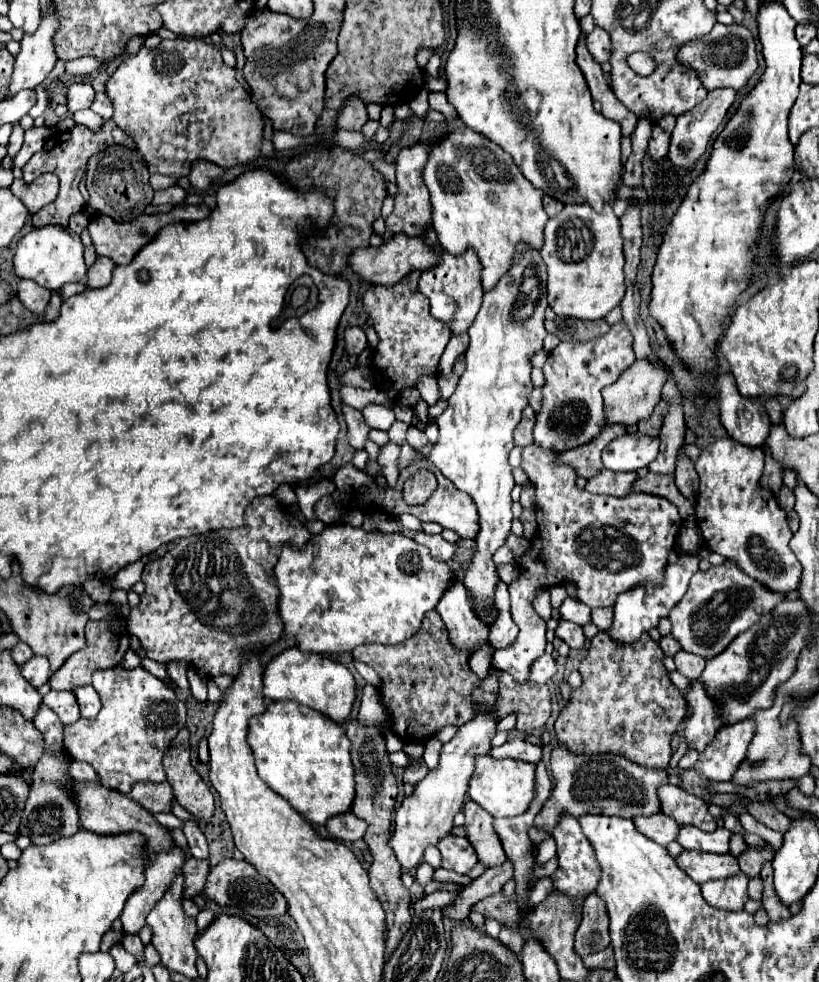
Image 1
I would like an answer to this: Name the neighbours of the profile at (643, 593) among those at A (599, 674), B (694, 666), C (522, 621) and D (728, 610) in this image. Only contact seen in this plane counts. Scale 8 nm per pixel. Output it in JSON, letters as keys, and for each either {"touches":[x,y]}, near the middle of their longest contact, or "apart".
{"A":{"touches":[623,643]},"B":"apart","C":{"touches":[647,582]},"D":{"touches":[685,593]}}

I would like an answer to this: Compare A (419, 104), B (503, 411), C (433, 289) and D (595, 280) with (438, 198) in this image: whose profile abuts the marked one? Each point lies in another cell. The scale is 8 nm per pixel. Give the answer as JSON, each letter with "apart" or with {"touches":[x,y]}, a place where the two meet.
{"A":"apart","B":{"touches":[513,263]},"C":{"touches":[478,259]},"D":{"touches":[543,233]}}

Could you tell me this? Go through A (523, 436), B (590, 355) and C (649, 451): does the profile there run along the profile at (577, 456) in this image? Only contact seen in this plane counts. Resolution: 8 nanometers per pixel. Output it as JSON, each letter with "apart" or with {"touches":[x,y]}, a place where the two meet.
{"A":"apart","B":{"touches":[586,442]},"C":{"touches":[601,455]}}

